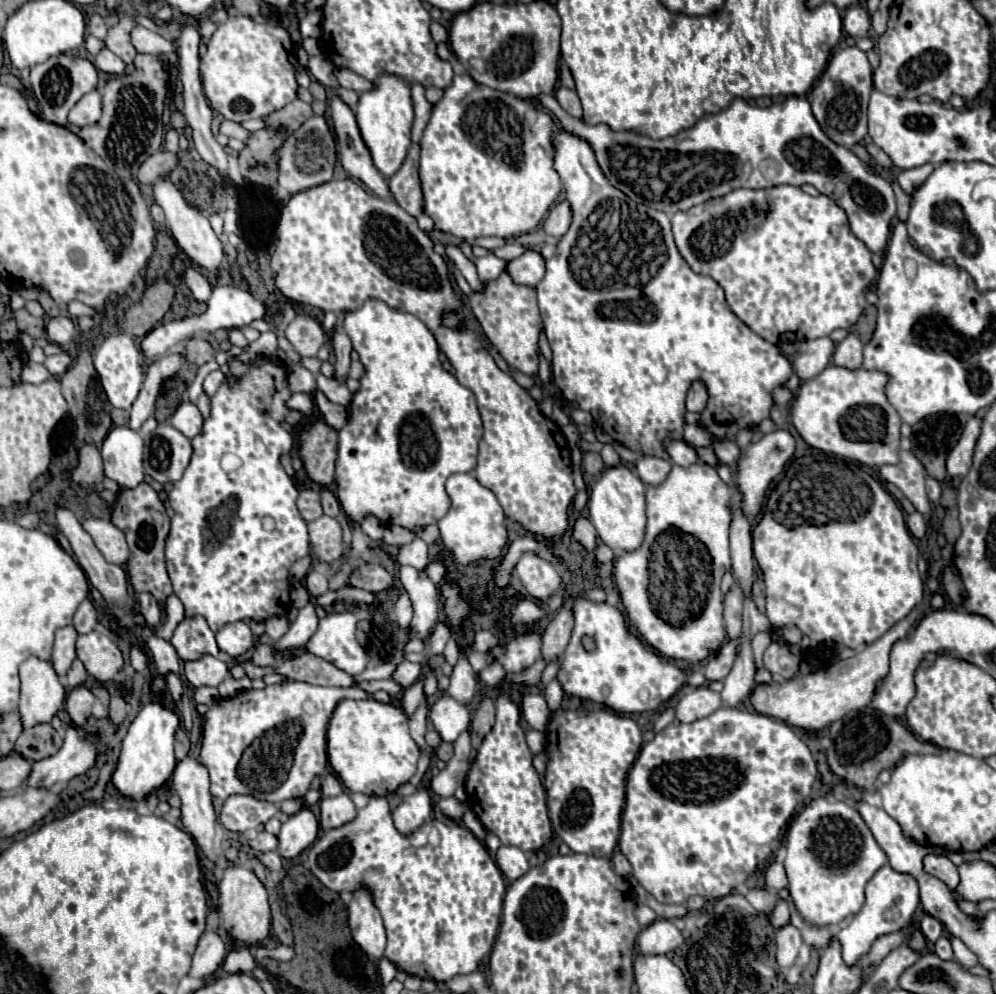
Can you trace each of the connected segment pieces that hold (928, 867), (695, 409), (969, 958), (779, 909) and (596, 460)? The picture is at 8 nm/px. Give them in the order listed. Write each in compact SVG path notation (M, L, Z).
M928 853L922 859L922 865L924 865L924 871L926 873L942 879L954 891L954 885L958 885L958 871L956 871L956 865L946 855Z
M700 381L692 383L692 387L688 391L688 397L686 397L686 409L692 411L692 413L702 413L704 407L706 407L706 401L708 401L706 387Z
M954 937L950 943L952 943L952 949L954 949L956 961L958 961L962 967L974 967L974 965L978 965L978 957L976 957L962 941L958 941L958 939Z
M778 899L776 907L774 907L774 915L772 915L772 927L786 925L786 923L790 923L790 911L788 911L788 903L786 903L786 899Z
M584 453L582 467L584 467L586 475L590 475L590 477L598 477L604 471L604 463L598 453Z

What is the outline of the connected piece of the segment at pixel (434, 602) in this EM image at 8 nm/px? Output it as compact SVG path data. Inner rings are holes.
M408 565L400 567L400 581L408 589L414 605L412 629L418 639L426 639L438 623L438 587L428 577L420 579L418 571Z

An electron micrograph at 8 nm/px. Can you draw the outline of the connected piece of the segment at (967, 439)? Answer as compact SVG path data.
M970 417L956 447L950 451L950 455L946 459L946 471L950 477L964 477L970 471L978 433L980 433L980 419Z

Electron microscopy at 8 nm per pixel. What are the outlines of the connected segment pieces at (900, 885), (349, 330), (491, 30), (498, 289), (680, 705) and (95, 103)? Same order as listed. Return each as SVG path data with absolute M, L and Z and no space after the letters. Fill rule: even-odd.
M890 865L880 867L874 877L868 881L868 893L866 903L858 915L854 915L852 921L844 923L840 931L836 933L838 941L842 943L842 957L846 963L856 963L862 953L868 953L870 945L876 937L896 931L906 925L906 921L912 917L912 913L918 907L918 881L908 873L898 873Z
M368 299L358 311L346 313L344 331L358 351L366 373L348 405L348 423L338 431L336 497L354 523L360 523L366 515L374 515L384 525L400 525L418 533L448 513L450 497L444 489L446 479L454 473L476 469L478 443L482 439L482 419L476 397L442 367L436 339L416 315L392 311L386 303Z
M548 1L526 5L476 3L472 9L454 17L448 43L468 73L486 87L522 99L534 99L540 93L554 91L560 55L560 17Z
M504 271L496 281L486 285L484 293L474 293L470 297L470 309L482 325L484 335L498 349L510 369L526 375L538 373L538 335L542 331L542 321L532 287L516 285Z
M698 687L698 689L686 691L676 703L674 711L680 723L694 723L698 719L712 715L720 707L722 707L722 701L716 691L710 691L708 687Z
M94 89L90 93L86 93L86 97L82 97L68 113L68 125L74 127L86 127L98 121L102 113L102 101L100 101L100 93Z

